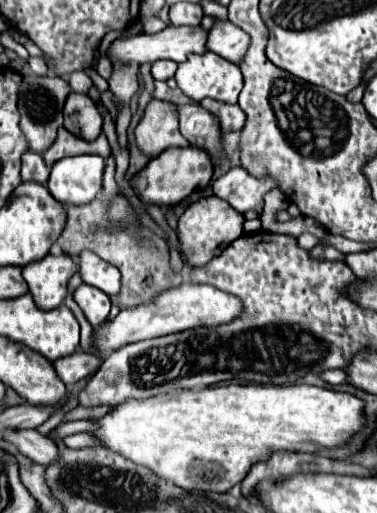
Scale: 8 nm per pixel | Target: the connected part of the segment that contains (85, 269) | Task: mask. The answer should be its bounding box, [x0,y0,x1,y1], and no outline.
[79,252,121,296]

